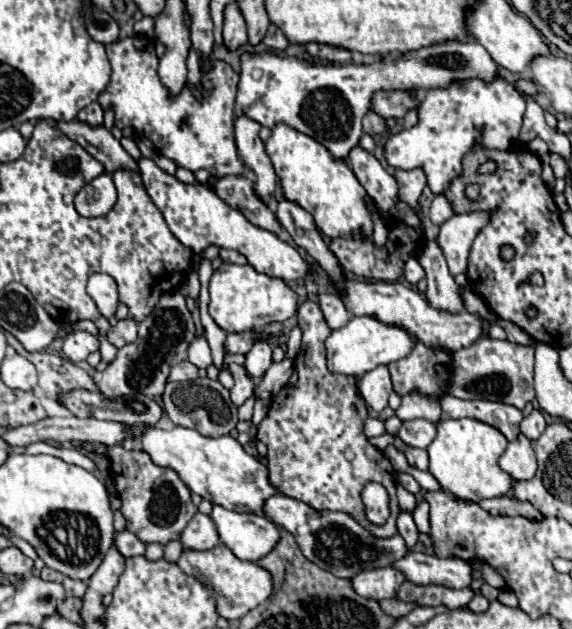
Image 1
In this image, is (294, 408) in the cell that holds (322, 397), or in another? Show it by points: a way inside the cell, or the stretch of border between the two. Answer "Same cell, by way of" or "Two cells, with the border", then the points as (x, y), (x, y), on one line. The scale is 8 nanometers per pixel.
Same cell, by way of (319, 399)

